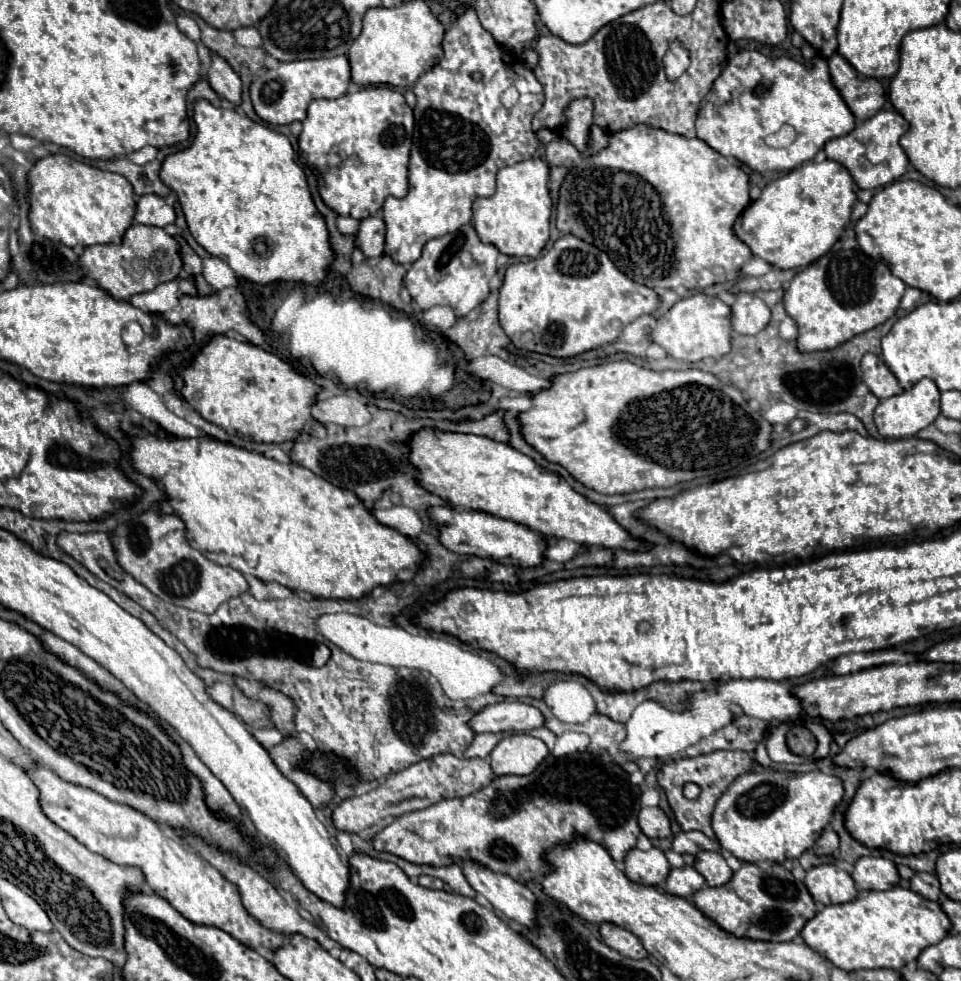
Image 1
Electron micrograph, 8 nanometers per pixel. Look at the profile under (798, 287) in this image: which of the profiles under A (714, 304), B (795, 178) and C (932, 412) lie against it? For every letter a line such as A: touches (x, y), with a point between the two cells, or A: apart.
A: apart
B: touches (813, 261)
C: apart

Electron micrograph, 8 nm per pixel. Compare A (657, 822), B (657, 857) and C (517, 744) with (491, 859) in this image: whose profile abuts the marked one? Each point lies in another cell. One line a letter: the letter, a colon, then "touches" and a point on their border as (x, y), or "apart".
A: touches (637, 821)
B: touches (627, 853)
C: touches (527, 773)

